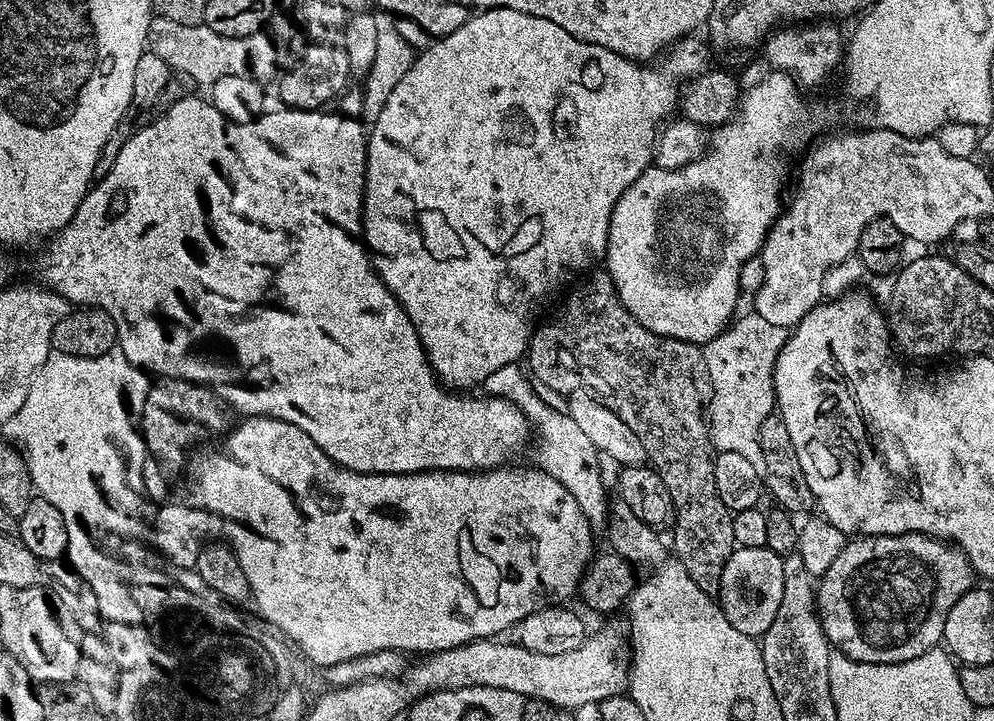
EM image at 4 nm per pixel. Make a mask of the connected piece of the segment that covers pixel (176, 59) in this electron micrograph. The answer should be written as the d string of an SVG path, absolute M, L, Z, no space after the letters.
M153 15L148 27L147 47L158 54L158 58L165 60L173 73L180 75L181 72L204 86L227 76L249 76L252 80L268 82L272 75L277 75L276 48L271 35L263 31L242 38L226 38L222 34L214 34L214 30L204 24L178 26L178 22L170 22L170 18Z

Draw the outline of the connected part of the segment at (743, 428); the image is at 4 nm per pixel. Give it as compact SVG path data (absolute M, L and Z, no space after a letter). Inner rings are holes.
M729 327L703 345L704 361L712 383L712 406L710 409L710 427L712 443L719 451L734 451L756 468L762 464L760 449L760 427L767 416L773 415L776 408L776 388L772 385L772 375L776 369L776 359L782 347L781 341L752 340L752 336L744 328Z

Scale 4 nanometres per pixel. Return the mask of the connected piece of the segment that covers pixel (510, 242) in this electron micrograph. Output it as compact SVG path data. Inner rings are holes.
M486 8L469 15L468 21L458 26L458 30L433 39L432 45L413 59L410 70L402 74L402 82L390 90L382 114L371 121L366 136L368 167L364 170L362 239L371 253L370 260L380 281L396 296L416 327L424 353L443 387L449 390L472 388L475 384L477 387L483 385L484 379L494 374L494 370L517 363L528 351L534 329L541 319L540 307L575 272L584 272L595 260L605 259L612 211L621 194L653 163L660 120L667 121L667 116L677 111L678 89L682 82L699 76L709 67L703 46L692 39L696 38L677 40L659 61L660 68L648 68L652 66L574 38L566 34L562 26L546 18L522 10Z

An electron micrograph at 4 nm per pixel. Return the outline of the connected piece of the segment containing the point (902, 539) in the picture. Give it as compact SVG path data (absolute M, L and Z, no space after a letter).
M904 532L900 536L852 538L845 543L842 554L838 554L838 558L834 558L830 570L826 570L826 574L819 577L818 583L815 585L816 613L820 616L820 626L824 631L825 639L839 655L848 656L860 664L897 664L906 662L910 658L918 658L918 654L926 654L943 641L947 616L954 604L973 587L972 580L974 581L972 566L969 564L967 556L959 548L931 536L923 536L920 532Z

